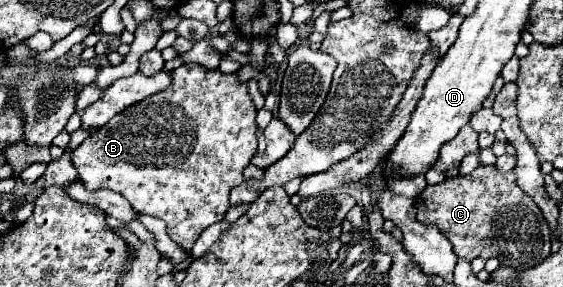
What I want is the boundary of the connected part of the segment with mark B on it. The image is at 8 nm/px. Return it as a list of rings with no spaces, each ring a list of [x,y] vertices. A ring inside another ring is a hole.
[[[183,64],[173,70],[171,88],[125,108],[105,126],[93,130],[93,136],[69,154],[87,190],[107,188],[119,192],[131,202],[135,212],[165,220],[173,242],[189,252],[209,224],[225,218],[229,210],[229,192],[243,182],[243,170],[251,164],[257,150],[255,114],[257,108],[247,86],[239,84],[235,74],[205,70],[199,64]]]

